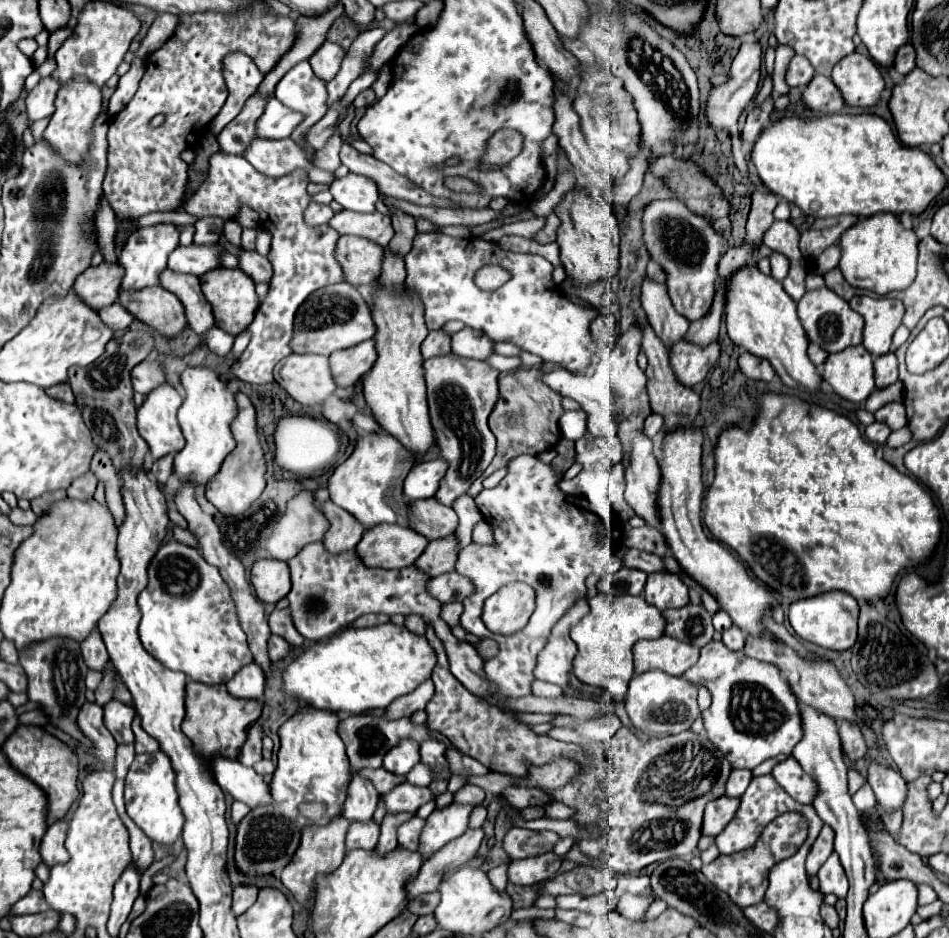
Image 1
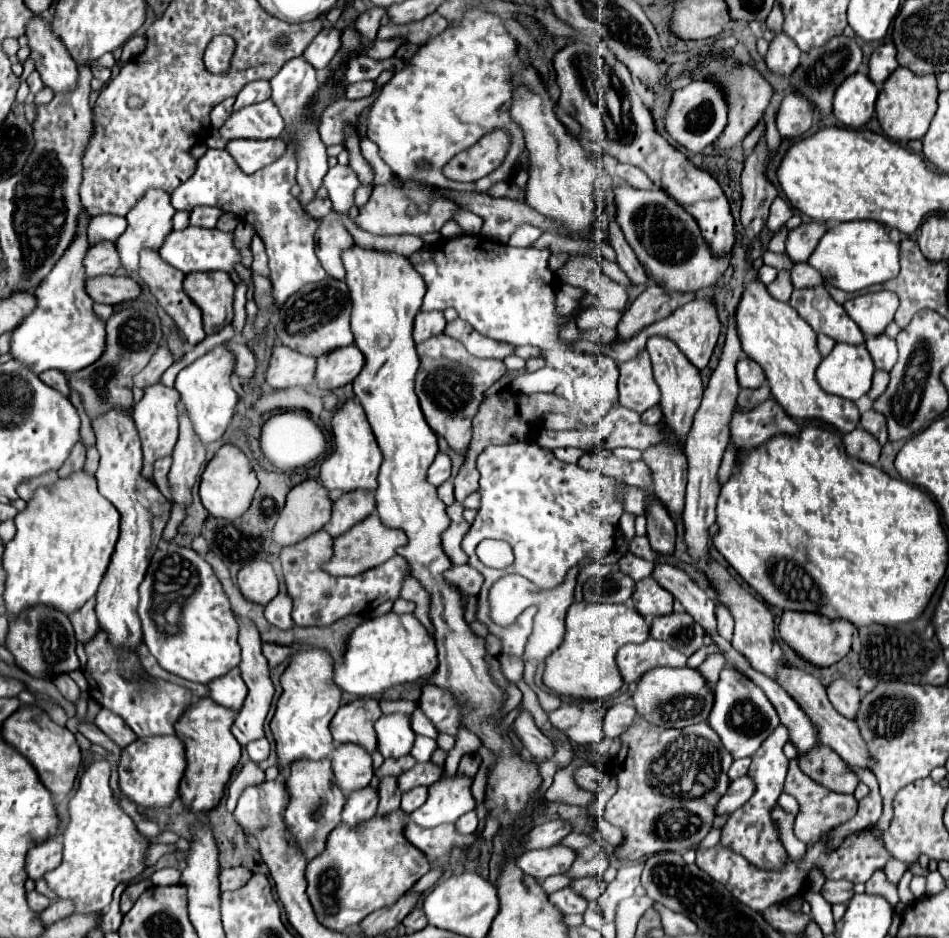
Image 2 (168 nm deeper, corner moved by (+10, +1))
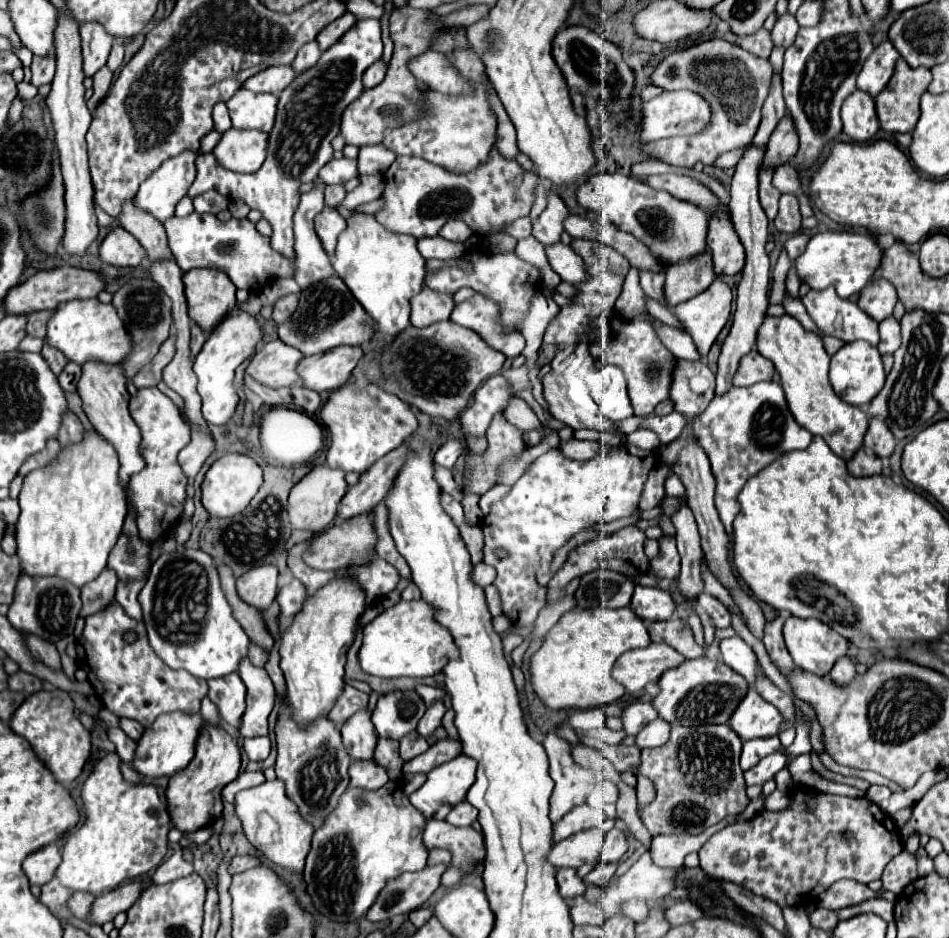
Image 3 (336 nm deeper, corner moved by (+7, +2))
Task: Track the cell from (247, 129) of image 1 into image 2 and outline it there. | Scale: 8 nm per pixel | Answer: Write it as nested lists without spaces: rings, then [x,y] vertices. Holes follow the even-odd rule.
[[[257,80],[257,82],[249,82],[239,94],[237,94],[237,100],[235,100],[235,106],[233,110],[241,110],[245,106],[251,106],[251,104],[257,104],[257,102],[263,102],[271,96],[271,86],[267,80]]]

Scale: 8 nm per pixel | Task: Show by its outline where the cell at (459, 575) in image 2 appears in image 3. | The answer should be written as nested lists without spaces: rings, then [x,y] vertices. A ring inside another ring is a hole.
[[[480,563],[480,565],[474,567],[472,579],[474,579],[474,583],[486,587],[486,585],[490,585],[490,583],[496,579],[496,569],[492,569],[492,567],[486,565],[486,563]]]

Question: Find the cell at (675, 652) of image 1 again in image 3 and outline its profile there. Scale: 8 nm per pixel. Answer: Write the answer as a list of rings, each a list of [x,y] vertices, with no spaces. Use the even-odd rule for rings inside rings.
[[[650,643],[644,649],[634,649],[618,657],[612,677],[624,685],[628,693],[642,691],[648,683],[662,677],[664,671],[678,667],[684,661],[680,653],[664,643]]]

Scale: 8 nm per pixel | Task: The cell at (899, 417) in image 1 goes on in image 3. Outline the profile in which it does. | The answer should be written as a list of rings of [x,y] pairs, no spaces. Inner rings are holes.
[[[870,419],[868,433],[864,437],[866,451],[878,455],[878,457],[890,457],[896,447],[896,439],[892,437],[890,429],[880,419]]]

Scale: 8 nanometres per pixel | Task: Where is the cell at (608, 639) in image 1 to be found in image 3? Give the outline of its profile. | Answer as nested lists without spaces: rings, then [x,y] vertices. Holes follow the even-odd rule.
[[[630,607],[568,611],[546,633],[542,647],[530,659],[532,689],[540,701],[554,711],[610,705],[624,695],[624,687],[610,675],[614,661],[630,649],[648,645],[646,625]]]

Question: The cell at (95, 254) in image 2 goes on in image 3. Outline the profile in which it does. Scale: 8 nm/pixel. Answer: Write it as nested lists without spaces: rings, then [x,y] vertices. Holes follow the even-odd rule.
[[[114,227],[100,245],[100,257],[110,265],[136,267],[146,259],[146,251],[124,227]]]

